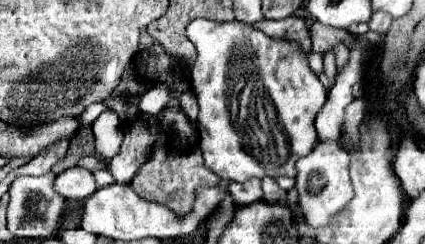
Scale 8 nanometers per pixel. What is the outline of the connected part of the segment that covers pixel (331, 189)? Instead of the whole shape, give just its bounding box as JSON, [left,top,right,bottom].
[297,140,353,228]

